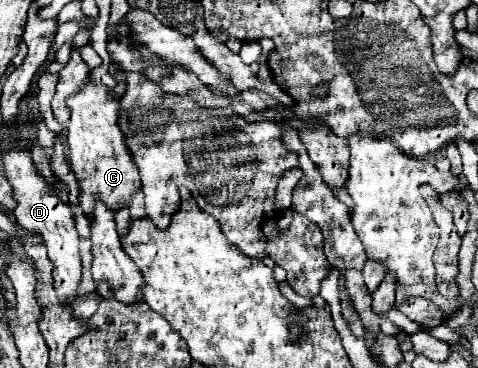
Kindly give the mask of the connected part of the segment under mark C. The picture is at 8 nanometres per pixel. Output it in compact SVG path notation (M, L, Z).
M89 80L85 86L67 100L71 108L67 146L69 146L69 170L79 182L79 204L83 216L91 220L93 202L99 198L113 212L129 206L133 194L141 188L137 166L125 146L125 136L117 124L119 100L107 94L107 86L93 86Z

